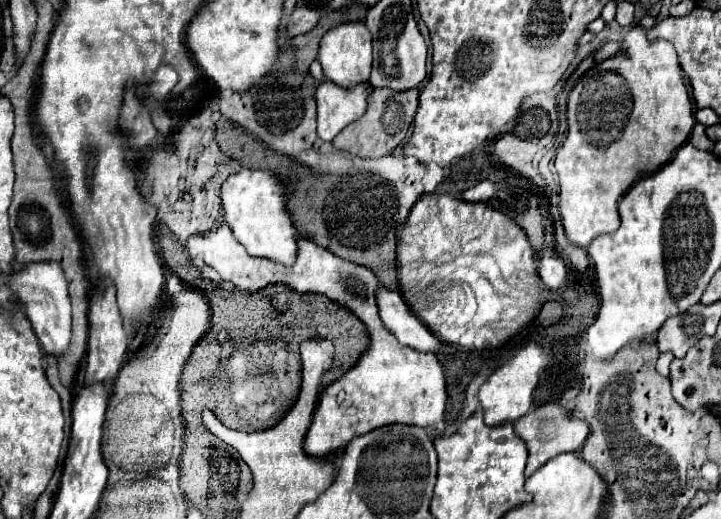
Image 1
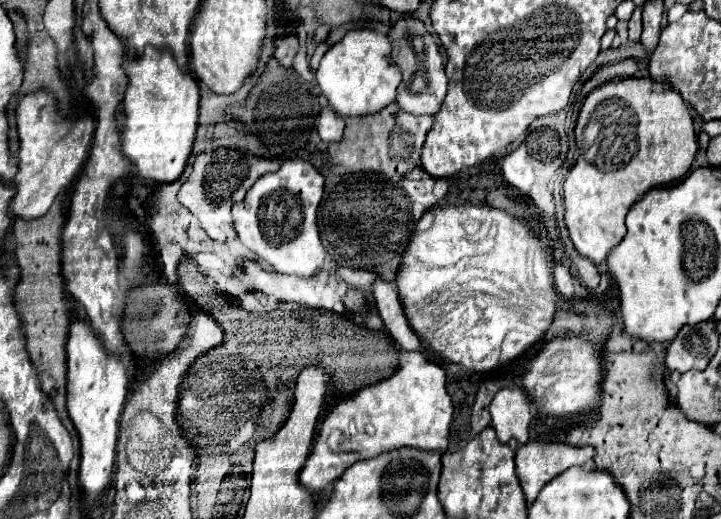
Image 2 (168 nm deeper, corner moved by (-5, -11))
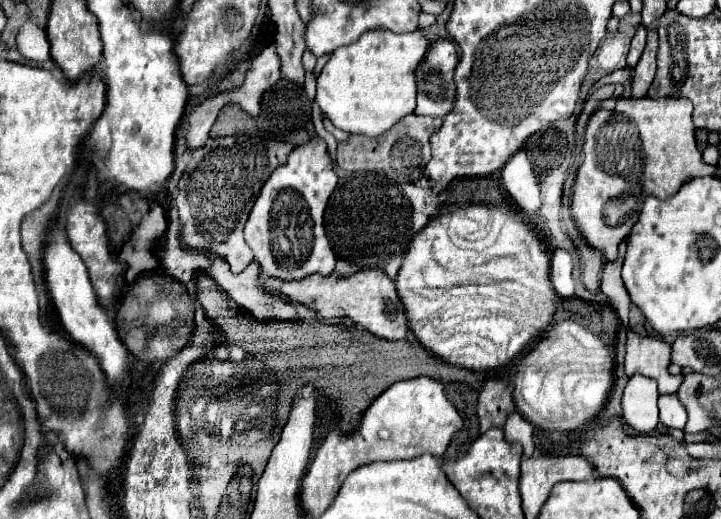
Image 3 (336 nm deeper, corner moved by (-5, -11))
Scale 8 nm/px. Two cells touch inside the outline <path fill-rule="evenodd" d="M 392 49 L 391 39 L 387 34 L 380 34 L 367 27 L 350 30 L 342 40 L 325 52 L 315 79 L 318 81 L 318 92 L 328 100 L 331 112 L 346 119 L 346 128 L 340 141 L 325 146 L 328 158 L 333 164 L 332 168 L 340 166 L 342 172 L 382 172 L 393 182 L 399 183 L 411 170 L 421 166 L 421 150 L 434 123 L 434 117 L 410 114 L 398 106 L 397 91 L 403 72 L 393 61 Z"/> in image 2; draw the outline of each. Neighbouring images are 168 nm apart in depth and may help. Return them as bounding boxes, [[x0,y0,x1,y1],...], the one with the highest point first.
[[315,27,403,119],[325,103,433,183]]

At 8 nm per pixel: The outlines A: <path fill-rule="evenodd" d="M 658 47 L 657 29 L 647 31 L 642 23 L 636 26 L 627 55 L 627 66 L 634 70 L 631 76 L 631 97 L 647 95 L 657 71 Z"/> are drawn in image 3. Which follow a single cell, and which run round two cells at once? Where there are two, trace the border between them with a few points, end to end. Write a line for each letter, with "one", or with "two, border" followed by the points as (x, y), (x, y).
A: two, border (647, 31), (643, 49), (635, 66), (632, 68)

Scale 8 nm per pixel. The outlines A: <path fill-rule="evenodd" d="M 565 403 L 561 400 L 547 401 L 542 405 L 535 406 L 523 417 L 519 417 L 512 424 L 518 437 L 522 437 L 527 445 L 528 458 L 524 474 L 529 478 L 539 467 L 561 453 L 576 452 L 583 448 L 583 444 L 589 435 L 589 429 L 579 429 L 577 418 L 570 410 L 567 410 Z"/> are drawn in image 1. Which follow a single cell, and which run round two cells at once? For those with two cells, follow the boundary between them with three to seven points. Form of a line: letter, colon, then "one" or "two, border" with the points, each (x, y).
A: one

